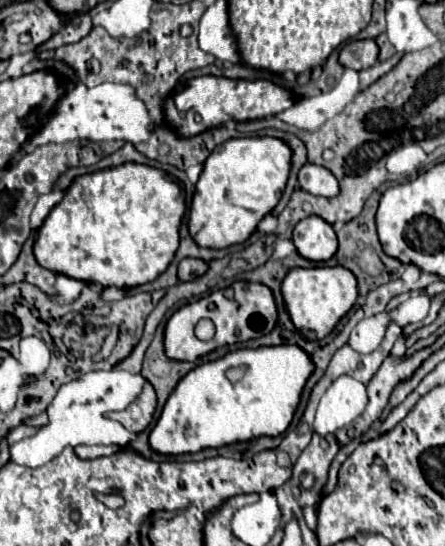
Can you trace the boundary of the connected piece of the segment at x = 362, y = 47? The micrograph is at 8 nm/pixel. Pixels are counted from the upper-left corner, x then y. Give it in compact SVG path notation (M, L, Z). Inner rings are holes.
M353 40L341 48L337 60L345 68L363 70L377 62L377 54L379 54L379 48L375 40Z

